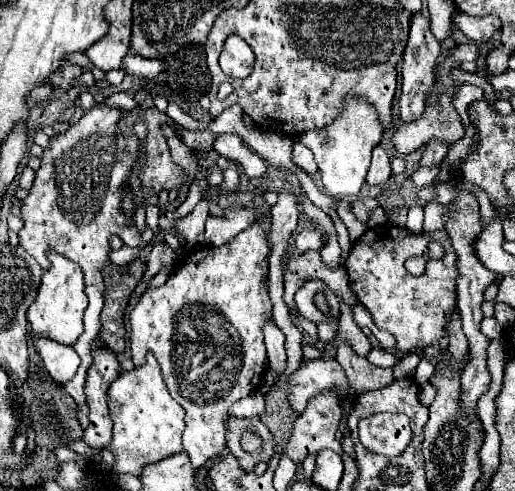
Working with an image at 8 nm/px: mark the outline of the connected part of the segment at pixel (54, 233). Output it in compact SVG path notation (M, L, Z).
M96 104L92 110L82 114L66 132L56 138L50 138L50 148L44 150L42 164L36 170L34 184L28 196L22 200L22 220L24 228L18 232L20 246L44 268L50 268L48 252L58 252L78 264L86 282L88 308L84 310L84 332L74 344L74 350L80 354L81 364L76 376L65 385L66 391L75 399L77 418L86 428L89 424L88 406L84 394L86 372L90 364L92 342L100 334L100 310L102 310L102 266L108 260L108 236L118 234L126 246L140 246L154 238L154 232L146 228L140 236L134 222L126 224L122 216L120 202L124 198L122 188L126 188L126 176L134 164L132 156L136 156L138 140L134 134L118 132L116 124L122 118L120 110L106 108Z

